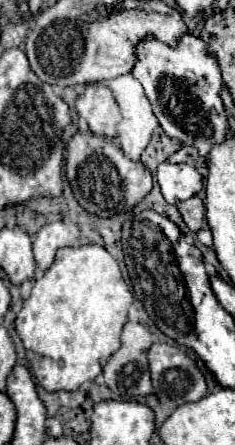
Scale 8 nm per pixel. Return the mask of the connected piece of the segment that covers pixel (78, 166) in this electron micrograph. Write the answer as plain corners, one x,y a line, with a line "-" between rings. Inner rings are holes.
77,131
77,135
73,135
73,139
67,143
65,173
79,205
87,213
103,219
129,213
149,195
153,187
151,173
143,163
133,163
131,159
127,159
111,139
97,135
91,137
91,133
81,131

